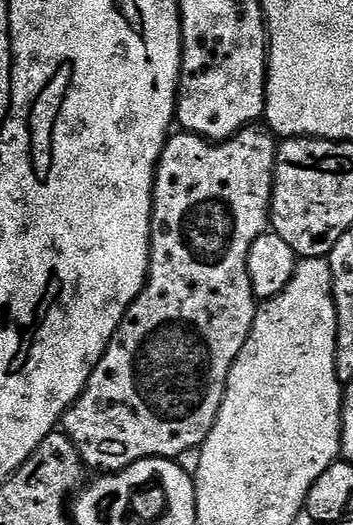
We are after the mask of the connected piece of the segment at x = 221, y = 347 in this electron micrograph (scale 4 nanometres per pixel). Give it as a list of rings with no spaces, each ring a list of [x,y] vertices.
[[[259,125],[246,127],[244,131],[238,131],[232,139],[222,141],[208,141],[190,133],[178,134],[172,134],[168,138],[159,158],[159,166],[155,168],[155,192],[151,210],[151,268],[147,270],[147,284],[143,286],[143,292],[127,306],[127,312],[123,314],[123,319],[113,333],[105,353],[98,356],[79,399],[64,412],[61,420],[63,434],[71,438],[71,443],[79,450],[84,464],[88,468],[103,467],[99,469],[107,473],[118,473],[142,459],[176,460],[185,449],[202,447],[217,421],[233,361],[241,353],[255,320],[257,300],[251,292],[251,282],[247,276],[247,258],[249,249],[253,249],[253,241],[264,235],[269,227],[271,190],[275,184],[276,136]]]

